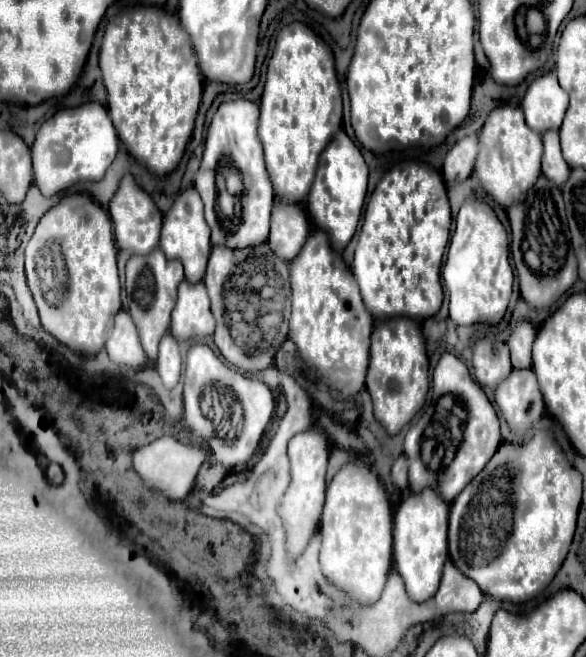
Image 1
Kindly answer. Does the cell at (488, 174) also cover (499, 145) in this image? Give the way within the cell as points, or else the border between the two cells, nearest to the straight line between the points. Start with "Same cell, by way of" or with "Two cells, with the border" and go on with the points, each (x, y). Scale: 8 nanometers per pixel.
Same cell, by way of (497, 165)

